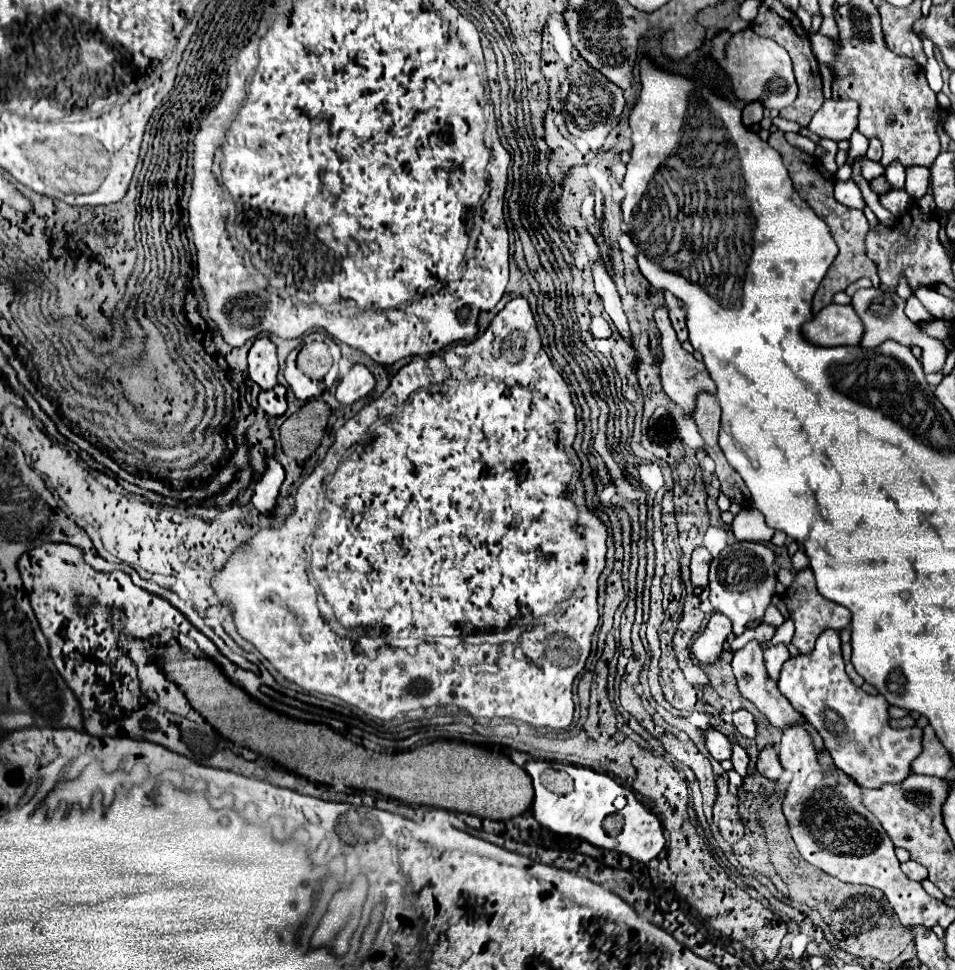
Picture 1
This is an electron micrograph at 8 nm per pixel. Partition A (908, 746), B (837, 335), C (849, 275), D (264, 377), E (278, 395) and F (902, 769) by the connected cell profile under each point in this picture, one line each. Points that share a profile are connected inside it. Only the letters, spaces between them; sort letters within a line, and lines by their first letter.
A F
B
C
D
E

